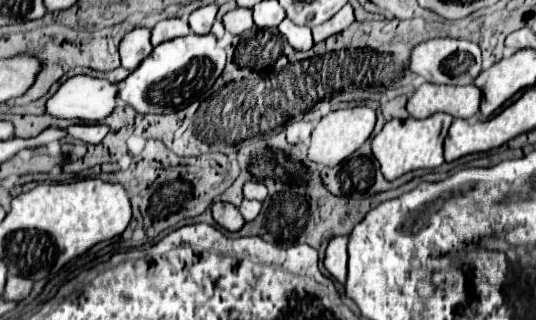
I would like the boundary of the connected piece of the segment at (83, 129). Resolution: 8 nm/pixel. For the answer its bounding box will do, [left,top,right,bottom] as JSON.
[65,124,109,144]

